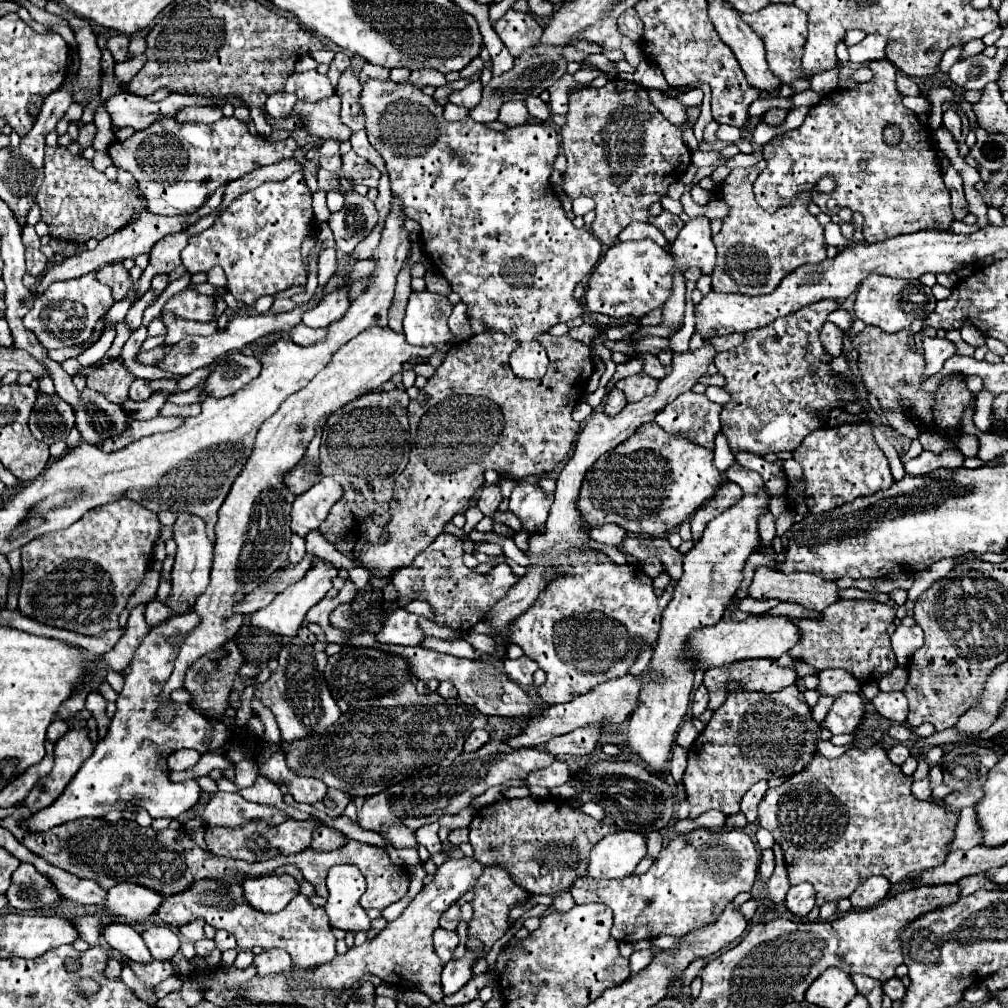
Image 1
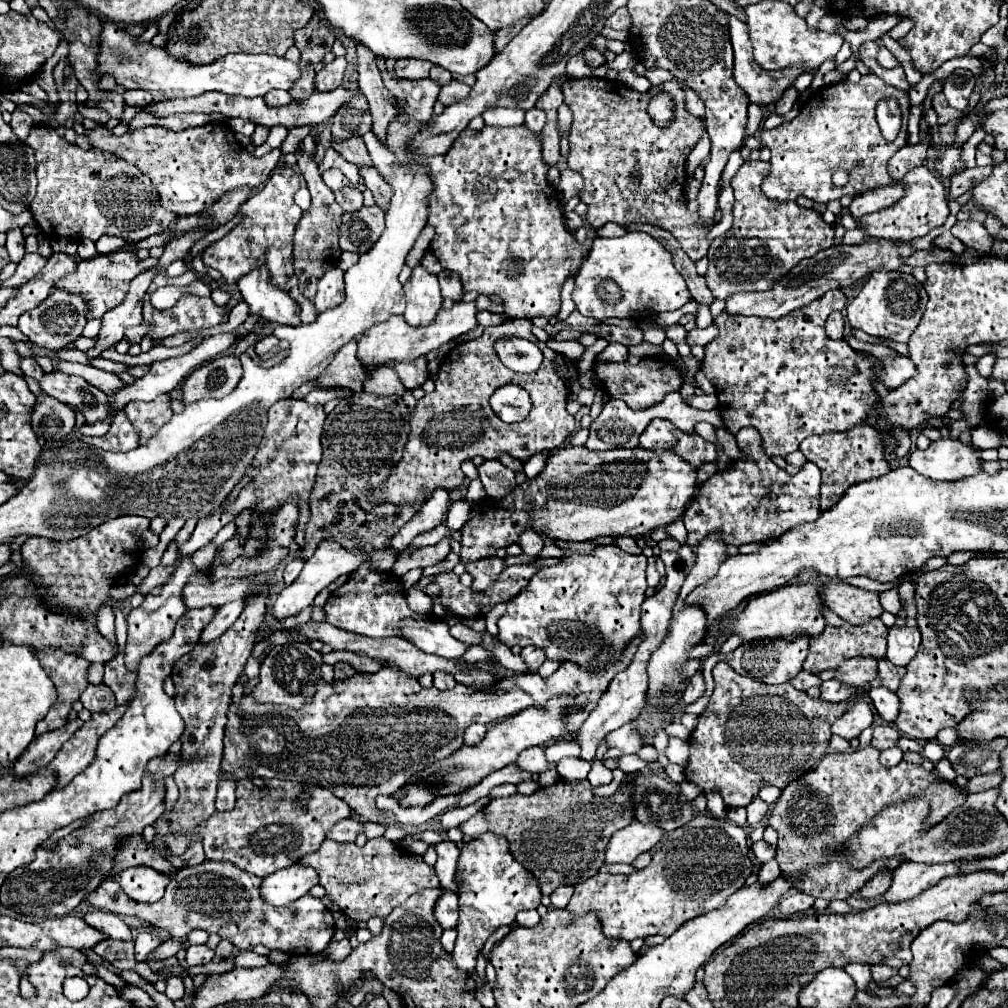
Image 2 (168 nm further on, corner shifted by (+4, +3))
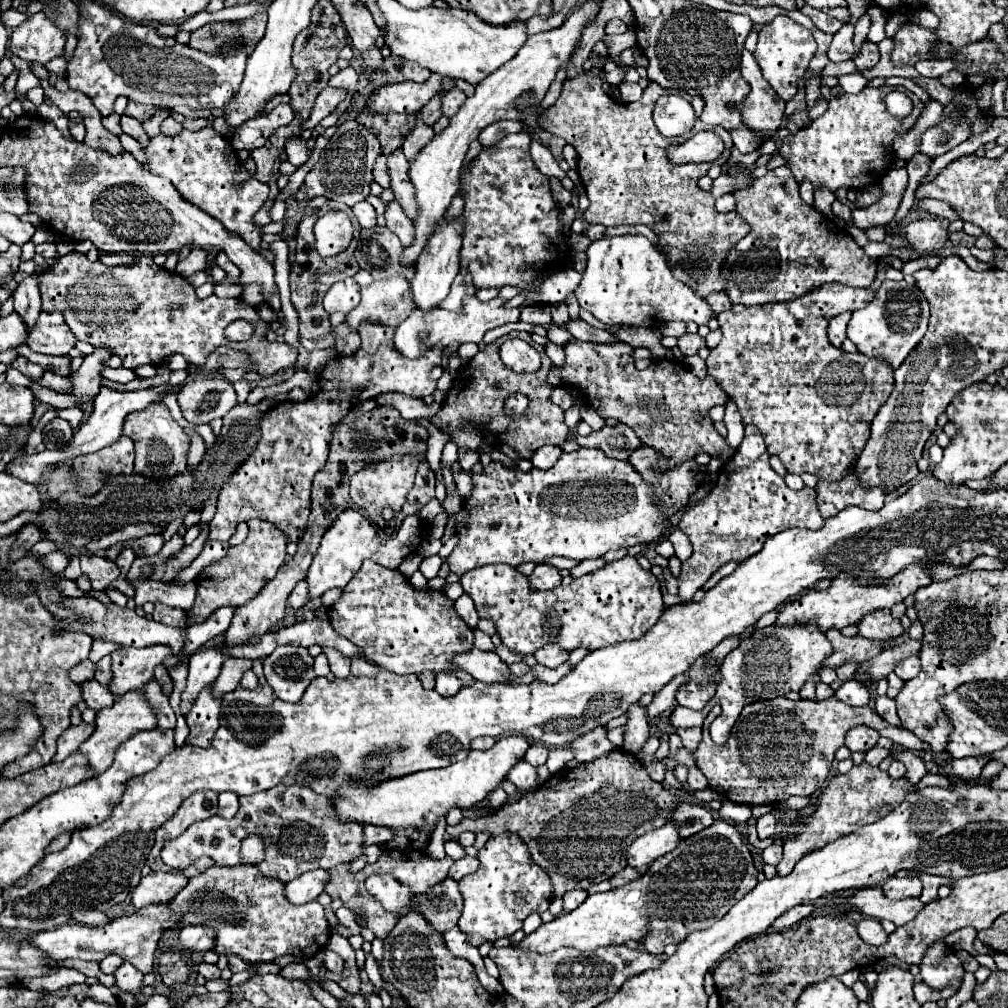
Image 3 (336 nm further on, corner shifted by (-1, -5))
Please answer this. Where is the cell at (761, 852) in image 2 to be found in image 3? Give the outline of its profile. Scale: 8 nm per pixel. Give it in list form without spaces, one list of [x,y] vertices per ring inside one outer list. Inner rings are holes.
[[[770,845],[762,851],[762,857],[764,857],[764,863],[768,865],[778,865],[780,859],[782,859],[782,845]]]

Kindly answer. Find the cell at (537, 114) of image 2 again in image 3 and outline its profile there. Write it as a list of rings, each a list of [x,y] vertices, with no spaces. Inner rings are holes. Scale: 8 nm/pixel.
[[[532,141],[530,155],[532,155],[536,167],[538,167],[544,175],[548,175],[548,177],[556,177],[556,179],[564,179],[564,177],[566,177],[566,173],[558,167],[558,163],[556,163],[554,157],[552,157],[552,153],[550,153],[544,145]]]

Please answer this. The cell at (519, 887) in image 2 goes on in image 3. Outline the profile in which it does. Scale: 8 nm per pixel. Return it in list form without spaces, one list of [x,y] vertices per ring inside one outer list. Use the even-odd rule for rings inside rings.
[[[516,833],[490,837],[478,851],[478,859],[480,869],[458,883],[464,897],[464,911],[458,927],[468,935],[468,941],[474,947],[522,929],[522,921],[530,913],[542,913],[548,909],[554,891],[548,873],[532,861],[526,843]]]

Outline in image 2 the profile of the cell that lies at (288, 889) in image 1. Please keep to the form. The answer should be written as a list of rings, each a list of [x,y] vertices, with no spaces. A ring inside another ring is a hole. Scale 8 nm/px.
[[[291,865],[275,871],[273,875],[263,877],[259,891],[265,903],[287,905],[303,897],[317,883],[319,883],[319,875],[315,869],[303,865]]]

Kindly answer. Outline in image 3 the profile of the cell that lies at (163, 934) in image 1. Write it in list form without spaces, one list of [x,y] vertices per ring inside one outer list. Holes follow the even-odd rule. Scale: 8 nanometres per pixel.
[[[122,963],[118,967],[118,971],[114,973],[114,977],[116,977],[116,985],[122,991],[132,991],[132,989],[138,989],[140,987],[144,975],[136,967],[132,967],[130,963]]]

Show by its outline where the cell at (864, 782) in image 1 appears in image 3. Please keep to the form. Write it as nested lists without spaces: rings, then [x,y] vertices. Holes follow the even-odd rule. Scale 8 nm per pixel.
[[[862,763],[858,767],[854,767],[850,773],[846,775],[834,775],[830,785],[822,791],[816,811],[812,817],[808,817],[808,823],[802,825],[804,831],[794,835],[790,841],[784,841],[784,857],[782,861],[776,865],[776,875],[784,877],[788,875],[794,865],[812,849],[820,849],[852,831],[856,831],[858,827],[866,825],[866,823],[874,823],[876,819],[882,819],[884,815],[888,815],[892,809],[898,807],[898,803],[904,801],[906,793],[922,789],[922,787],[948,787],[950,781],[944,775],[934,775],[934,773],[926,773],[922,777],[922,781],[918,785],[910,785],[906,779],[892,779],[888,773],[880,771],[878,767],[870,767],[868,763]]]

